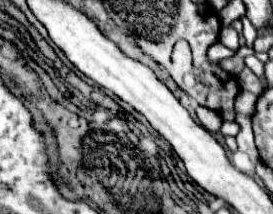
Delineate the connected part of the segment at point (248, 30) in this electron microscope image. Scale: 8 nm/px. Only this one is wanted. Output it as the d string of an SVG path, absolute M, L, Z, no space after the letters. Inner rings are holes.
M246 16L242 17L240 20L243 24L242 34L246 40L246 45L252 47L255 39L257 38L257 30L250 23L249 19Z

